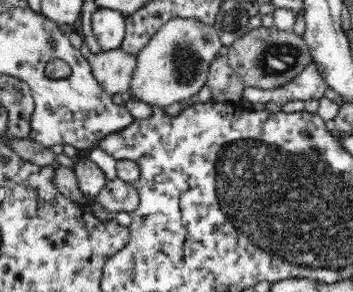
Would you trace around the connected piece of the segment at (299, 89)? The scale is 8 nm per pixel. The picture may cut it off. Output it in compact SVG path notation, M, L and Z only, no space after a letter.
M312 61L295 79L277 89L245 87L241 101L248 101L250 104L266 104L270 101L280 107L289 101L319 100L325 95L327 88L323 74L319 72L317 64Z

